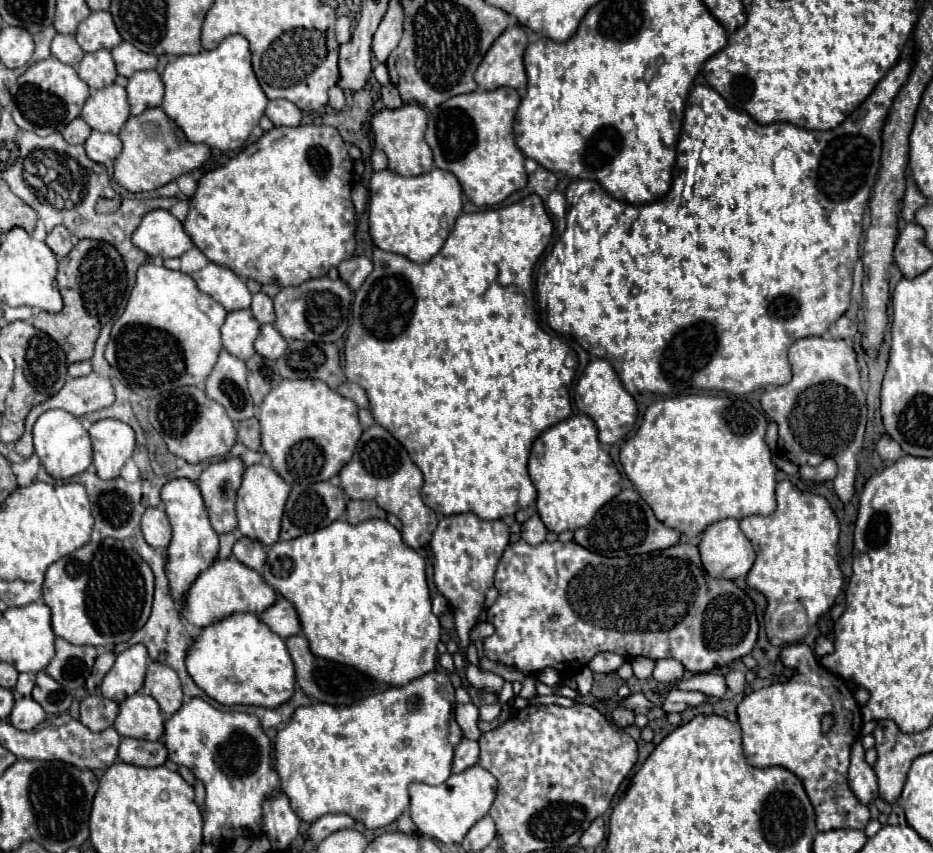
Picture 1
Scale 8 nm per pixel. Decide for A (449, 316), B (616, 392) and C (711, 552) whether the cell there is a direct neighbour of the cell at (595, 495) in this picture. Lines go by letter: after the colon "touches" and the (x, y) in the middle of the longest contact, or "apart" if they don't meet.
A: touches (530, 453)
B: touches (595, 425)
C: apart

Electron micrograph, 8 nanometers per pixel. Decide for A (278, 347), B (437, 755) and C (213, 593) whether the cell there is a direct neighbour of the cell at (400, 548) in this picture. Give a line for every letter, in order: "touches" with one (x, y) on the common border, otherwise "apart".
A: apart
B: touches (414, 679)
C: touches (269, 584)

